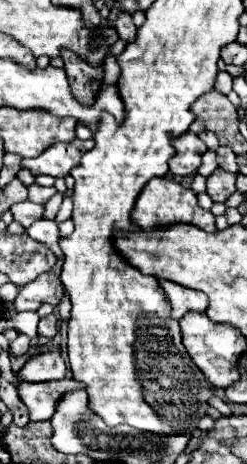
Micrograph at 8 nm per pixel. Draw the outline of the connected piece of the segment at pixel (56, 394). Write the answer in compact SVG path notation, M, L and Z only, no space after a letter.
M73 378L53 380L53 382L19 382L19 398L29 408L31 420L49 420L53 416L53 410L57 402L69 392L85 388L83 382L77 382Z

